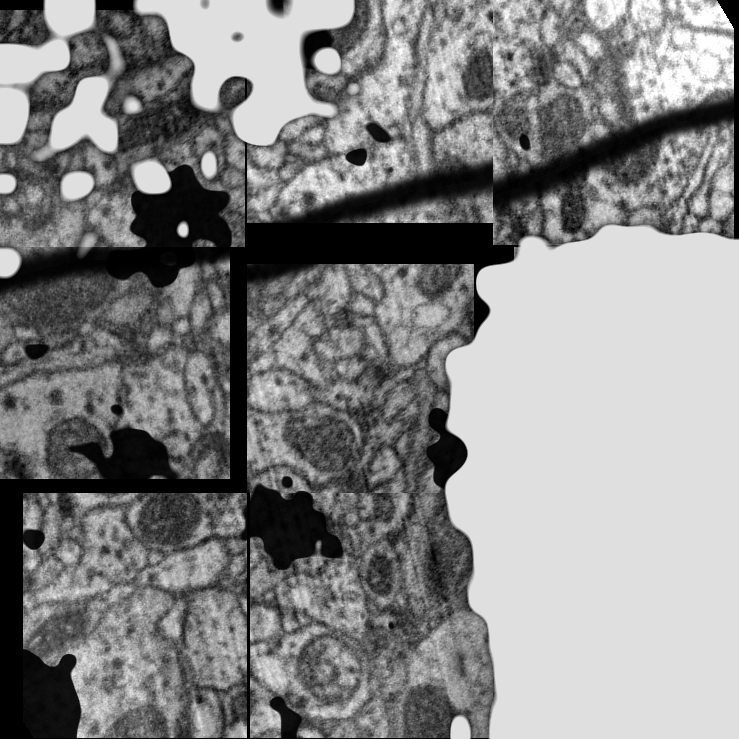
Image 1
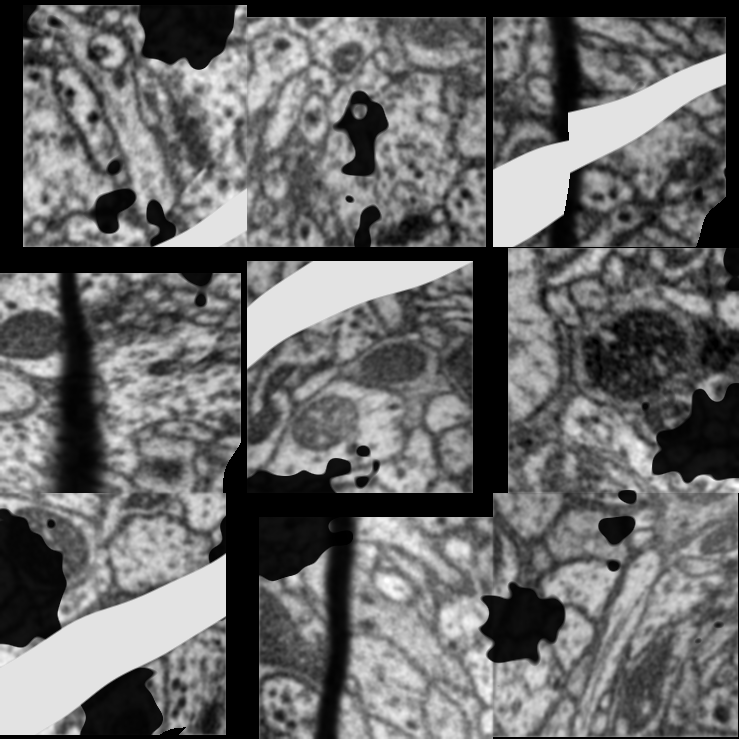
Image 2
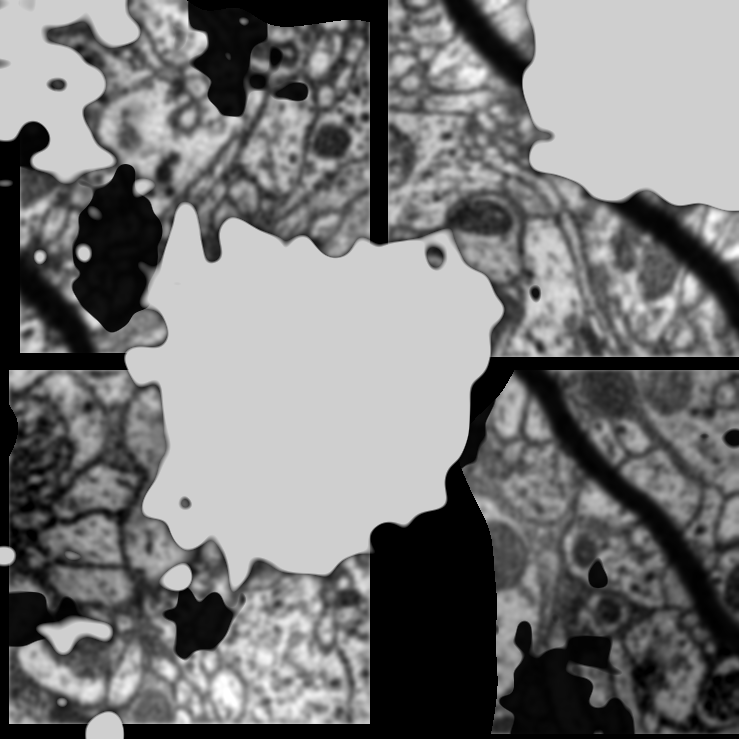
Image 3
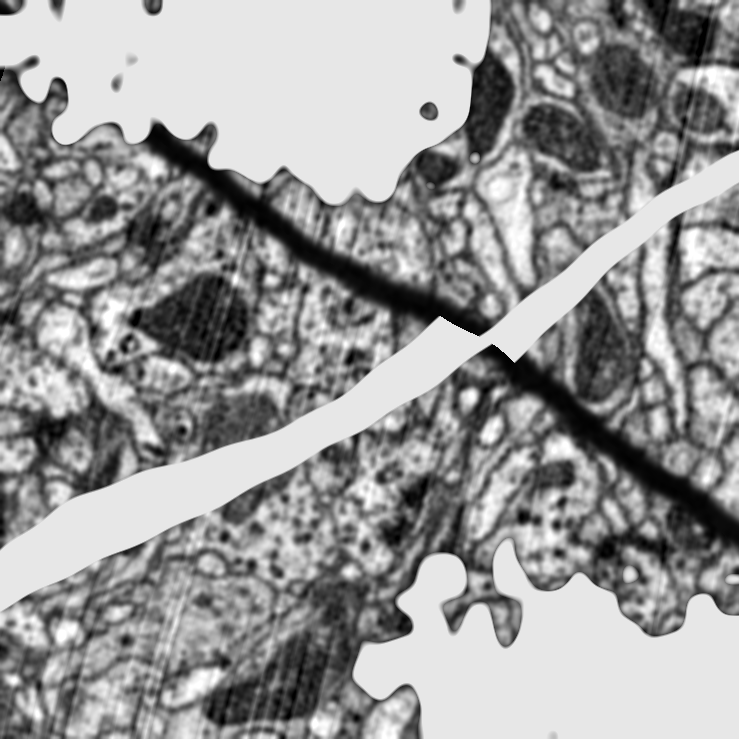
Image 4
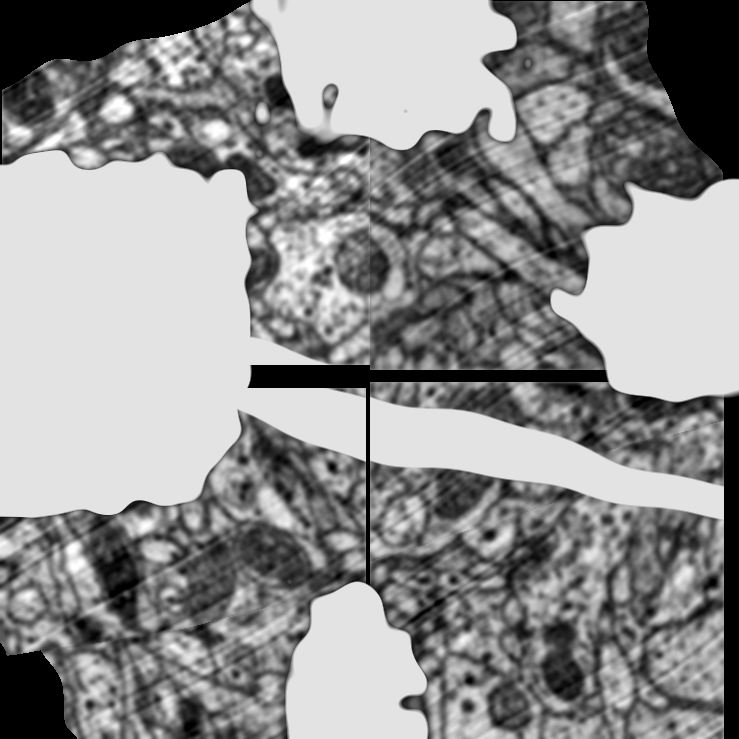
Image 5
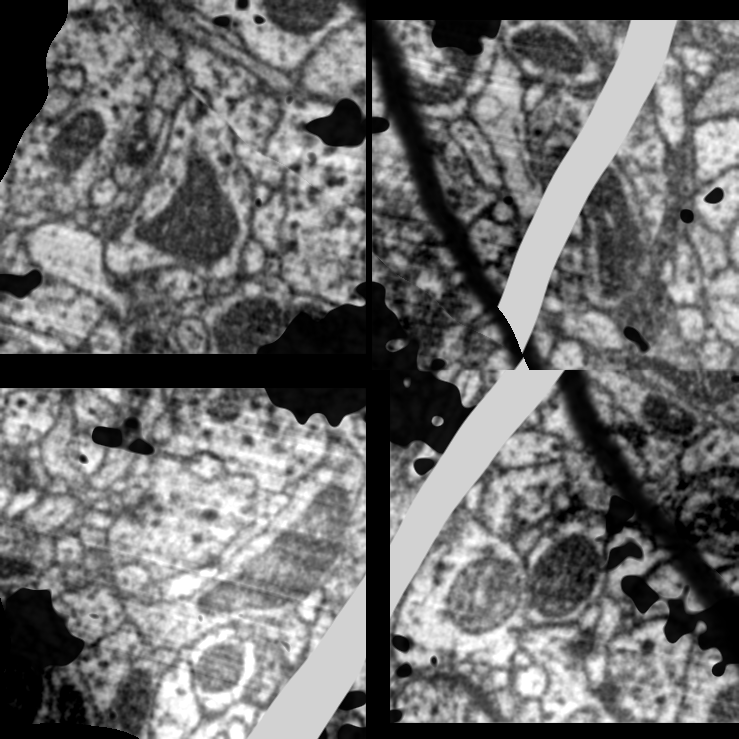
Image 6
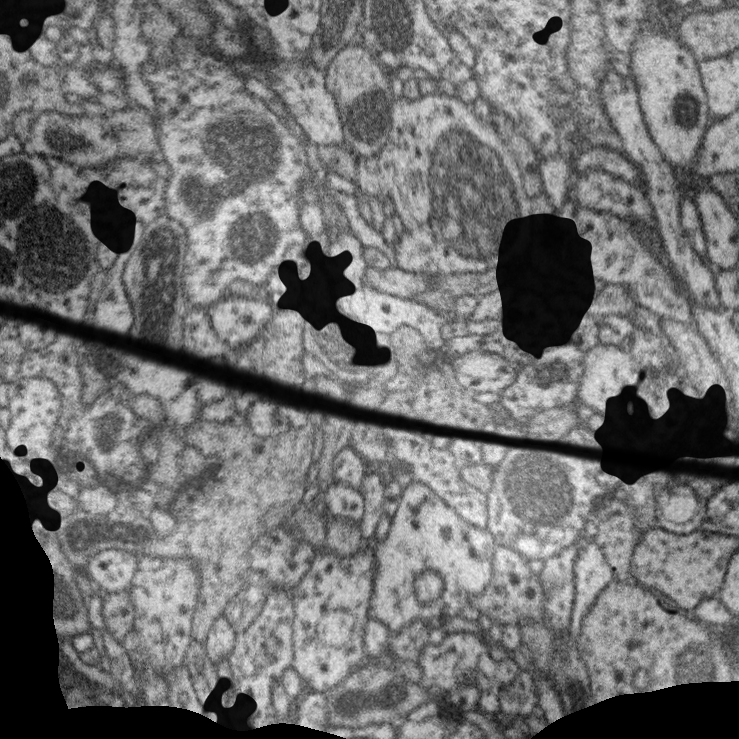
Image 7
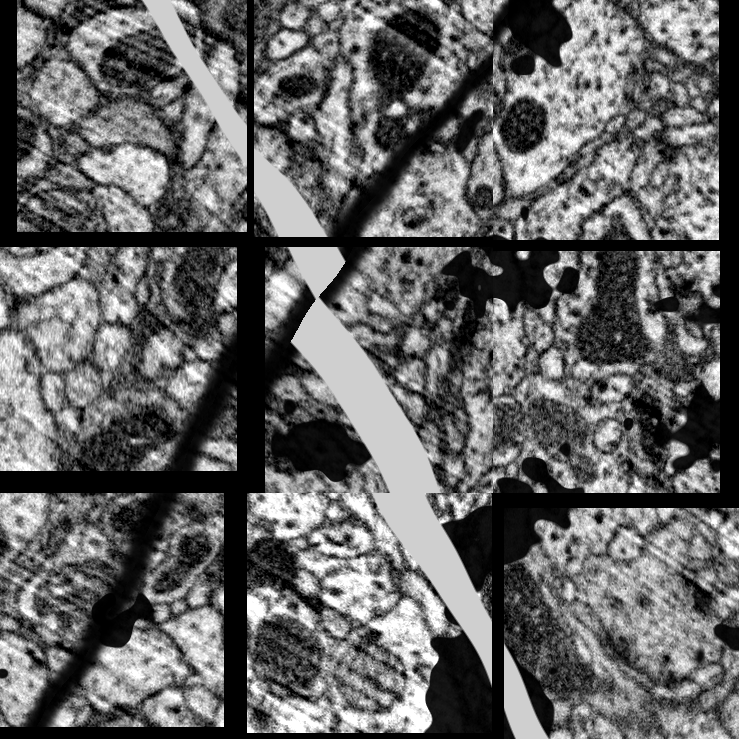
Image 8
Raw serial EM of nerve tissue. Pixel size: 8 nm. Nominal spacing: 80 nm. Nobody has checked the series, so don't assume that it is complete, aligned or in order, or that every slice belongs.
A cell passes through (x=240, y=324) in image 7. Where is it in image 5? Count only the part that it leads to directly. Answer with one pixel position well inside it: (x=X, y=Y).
(x=160, y=551)

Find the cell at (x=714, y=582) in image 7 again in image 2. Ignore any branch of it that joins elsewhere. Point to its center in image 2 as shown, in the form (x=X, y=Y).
(x=159, y=549)

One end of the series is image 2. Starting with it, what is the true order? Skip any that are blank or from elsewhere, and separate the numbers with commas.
2, 4, 6, 8, 1, 5, 3, 7

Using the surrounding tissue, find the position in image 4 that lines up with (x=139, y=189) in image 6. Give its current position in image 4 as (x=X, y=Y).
(x=145, y=276)

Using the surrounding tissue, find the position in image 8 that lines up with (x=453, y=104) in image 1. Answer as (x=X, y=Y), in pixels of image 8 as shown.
(x=513, y=170)

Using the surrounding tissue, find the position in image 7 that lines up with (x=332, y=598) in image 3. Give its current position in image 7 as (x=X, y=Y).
(x=483, y=94)

